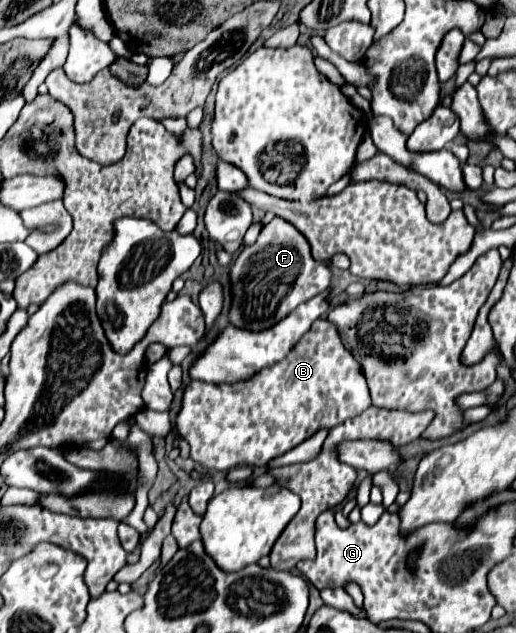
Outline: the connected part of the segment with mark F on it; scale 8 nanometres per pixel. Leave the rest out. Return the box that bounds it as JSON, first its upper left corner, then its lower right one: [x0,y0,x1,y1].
[229,218,331,330]

